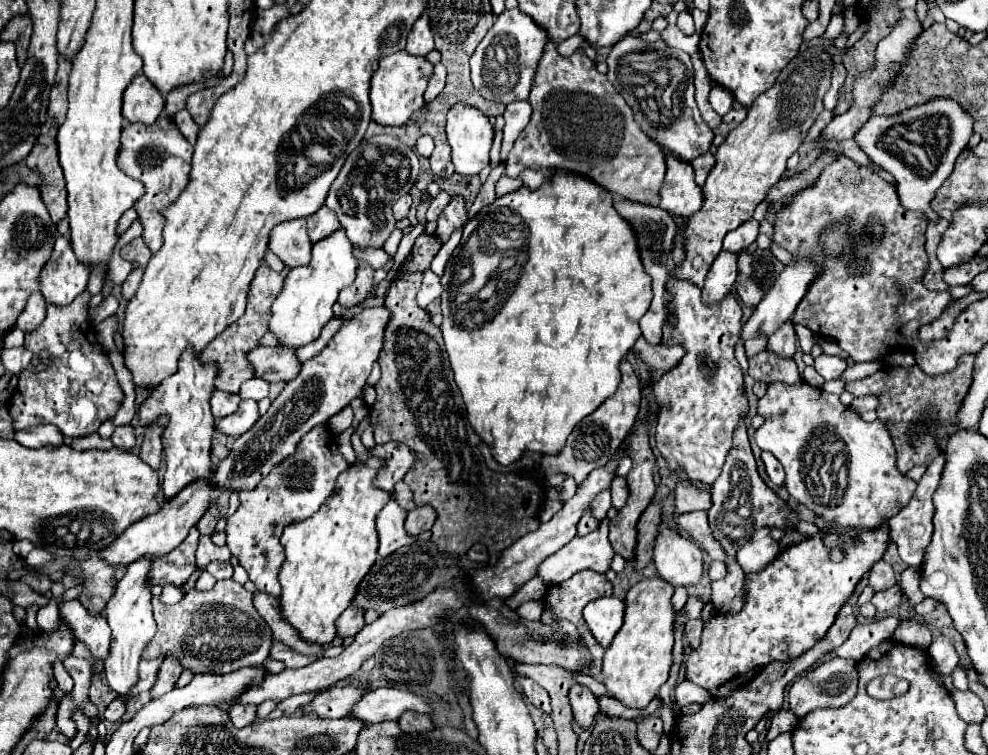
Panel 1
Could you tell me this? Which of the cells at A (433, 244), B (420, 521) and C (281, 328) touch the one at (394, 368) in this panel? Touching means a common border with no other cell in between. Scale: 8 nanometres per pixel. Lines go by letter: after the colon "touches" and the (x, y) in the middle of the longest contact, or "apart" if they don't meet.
A: touches (409, 264)
B: touches (435, 511)
C: apart

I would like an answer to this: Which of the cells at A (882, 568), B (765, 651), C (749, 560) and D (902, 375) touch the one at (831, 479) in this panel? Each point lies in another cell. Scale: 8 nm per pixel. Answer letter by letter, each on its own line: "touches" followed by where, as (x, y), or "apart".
A: apart
B: touches (873, 528)
C: apart
D: touches (893, 445)

